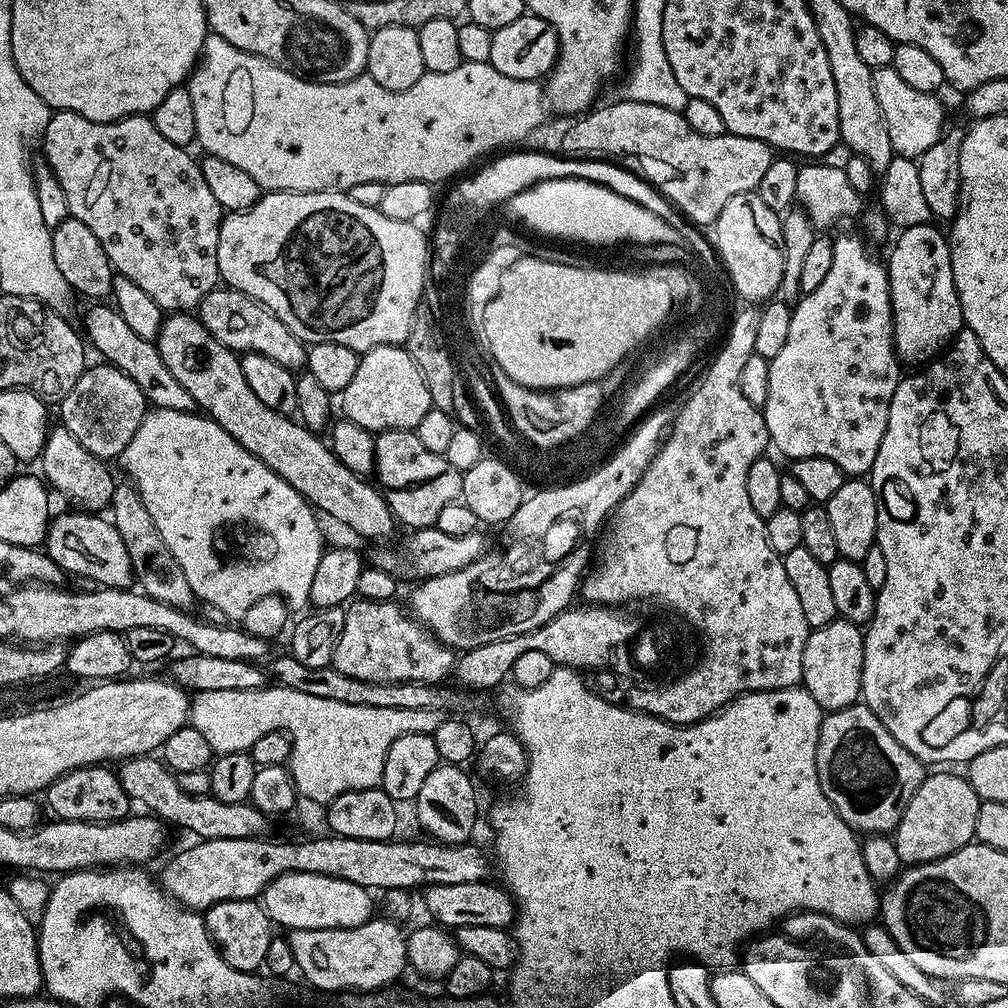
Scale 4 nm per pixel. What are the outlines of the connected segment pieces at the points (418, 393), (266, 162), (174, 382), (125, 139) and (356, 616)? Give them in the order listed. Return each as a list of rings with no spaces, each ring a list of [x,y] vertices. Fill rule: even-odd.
[[[394,344],[371,348],[360,356],[358,370],[354,370],[354,378],[350,378],[350,386],[344,388],[338,404],[344,407],[343,419],[358,422],[373,434],[389,432],[391,428],[414,430],[433,407],[423,371],[404,346]]]
[[[210,34],[204,40],[203,53],[186,86],[194,102],[194,122],[199,147],[204,147],[203,151],[207,155],[222,158],[222,162],[230,162],[230,166],[238,166],[238,170],[246,170],[246,174],[250,174],[250,178],[254,178],[254,182],[258,182],[264,192],[326,192],[336,189],[347,190],[359,186],[362,182],[378,182],[387,186],[415,180],[436,186],[439,180],[448,180],[459,172],[467,173],[485,158],[509,146],[519,145],[526,138],[526,134],[546,118],[546,96],[537,81],[506,78],[506,74],[498,74],[498,70],[494,70],[494,66],[490,63],[465,62],[454,70],[448,71],[447,74],[425,72],[422,78],[418,78],[418,82],[414,82],[414,86],[410,86],[410,90],[401,92],[378,86],[378,82],[374,82],[374,78],[370,78],[367,74],[361,74],[352,80],[337,84],[319,84],[289,72],[287,68],[279,68],[278,65],[264,60],[261,56],[238,50],[230,46],[230,42],[215,34]]]
[[[96,302],[92,309],[84,316],[86,340],[101,352],[103,359],[112,367],[122,370],[142,390],[152,408],[165,408],[166,410],[182,410],[183,412],[196,412],[197,406],[194,398],[190,398],[190,390],[170,374],[166,362],[162,362],[162,354],[156,349],[153,341],[141,338],[130,330],[129,324],[122,319],[122,314],[115,307],[104,302]],[[88,331],[88,332],[87,332]]]
[[[56,110],[53,111],[50,122],[46,126],[42,143],[44,143],[44,156],[48,159],[45,160],[46,166],[52,171],[54,178],[58,178],[58,186],[62,186],[62,191],[66,194],[68,215],[78,218],[78,222],[86,222],[86,226],[90,226],[94,238],[98,238],[98,242],[102,242],[102,250],[106,250],[106,258],[110,258],[113,269],[119,275],[130,278],[130,282],[134,282],[134,286],[142,286],[142,290],[146,290],[146,294],[150,294],[150,298],[154,298],[154,302],[158,302],[158,306],[165,313],[191,313],[193,310],[199,309],[203,299],[216,290],[221,283],[218,270],[218,234],[220,233],[222,209],[218,204],[218,198],[214,198],[213,192],[210,191],[210,186],[206,186],[206,178],[202,178],[202,170],[197,157],[192,157],[188,148],[179,148],[174,146],[174,142],[162,138],[162,134],[158,134],[154,122],[147,115],[127,116],[124,120],[99,124],[90,122],[73,112]]]
[[[353,599],[344,608],[344,625],[342,634],[336,643],[331,666],[350,678],[362,679],[368,683],[402,683],[404,681],[440,682],[443,676],[451,673],[454,663],[453,649],[440,643],[424,625],[420,624],[407,611],[399,608],[399,603],[387,600]]]

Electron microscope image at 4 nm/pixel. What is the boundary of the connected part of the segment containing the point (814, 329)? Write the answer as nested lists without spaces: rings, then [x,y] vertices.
[[[844,232],[833,239],[834,258],[831,259],[830,271],[826,279],[818,286],[818,290],[806,292],[801,295],[800,303],[792,308],[790,318],[790,335],[782,350],[774,354],[774,358],[768,361],[770,366],[770,390],[766,390],[766,402],[763,406],[764,421],[768,431],[768,439],[773,449],[777,448],[782,455],[788,456],[789,461],[798,458],[830,458],[843,470],[845,477],[860,478],[871,473],[874,466],[874,458],[878,458],[878,446],[882,446],[882,434],[886,434],[886,422],[890,418],[890,402],[894,398],[894,390],[902,379],[902,365],[896,356],[894,346],[894,326],[892,325],[892,303],[890,302],[890,282],[888,281],[888,269],[885,261],[868,253],[869,245],[863,235],[855,236],[852,232]]]

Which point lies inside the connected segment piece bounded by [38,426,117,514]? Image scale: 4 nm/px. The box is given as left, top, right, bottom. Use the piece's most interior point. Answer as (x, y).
(85, 480)

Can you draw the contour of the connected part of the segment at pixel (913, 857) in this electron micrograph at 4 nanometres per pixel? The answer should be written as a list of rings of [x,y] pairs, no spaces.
[[[936,770],[933,772],[936,772],[933,776],[932,773],[925,775],[924,780],[914,794],[914,798],[910,798],[910,802],[906,806],[894,833],[898,858],[901,865],[904,866],[934,862],[938,858],[954,854],[960,848],[973,843],[976,835],[974,822],[978,822],[978,810],[982,801],[979,794],[974,790],[974,786],[970,786],[970,782],[963,775],[955,776],[952,773],[955,771]]]

